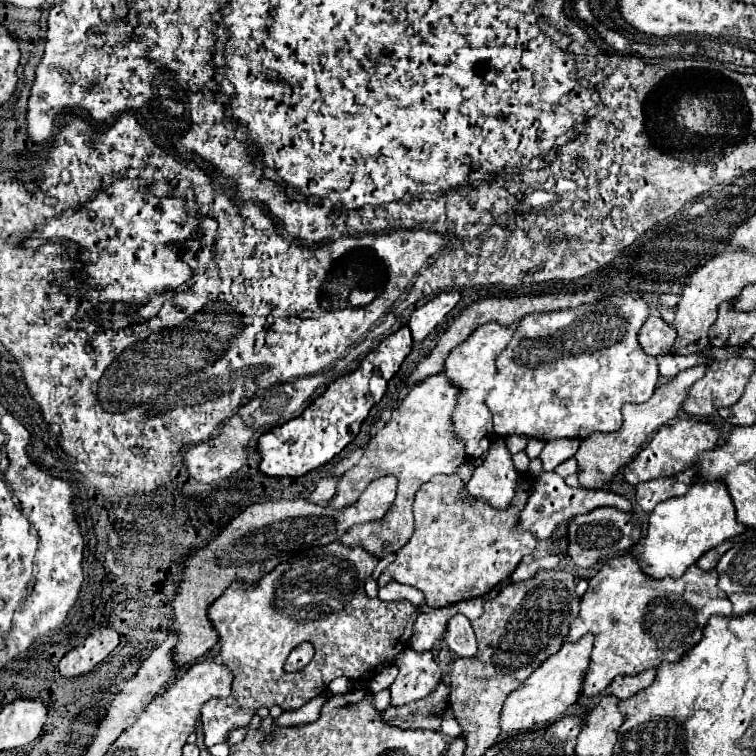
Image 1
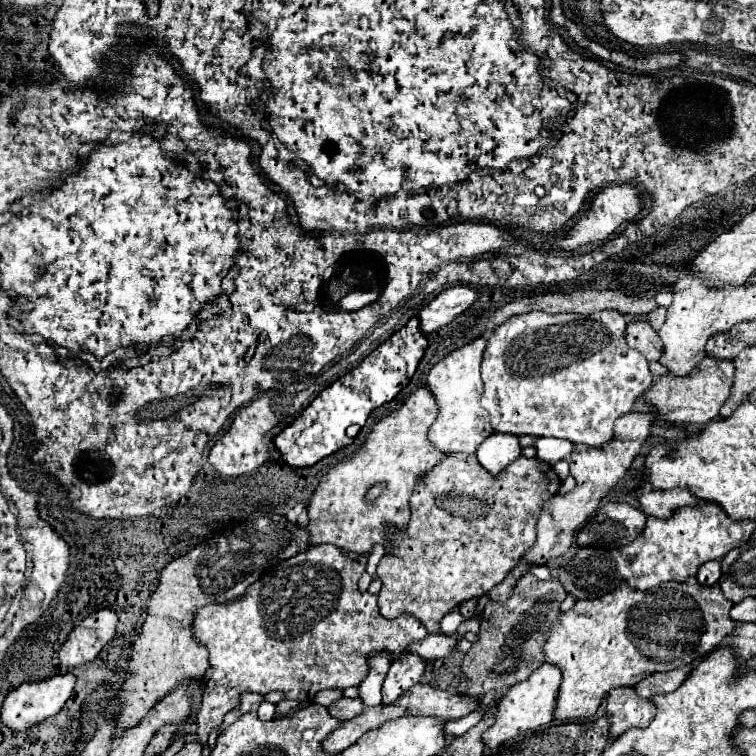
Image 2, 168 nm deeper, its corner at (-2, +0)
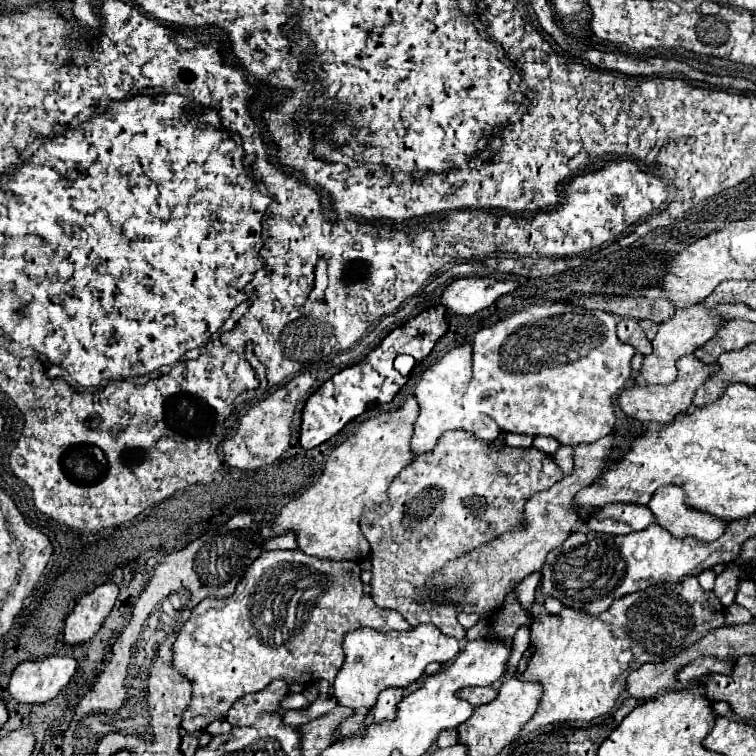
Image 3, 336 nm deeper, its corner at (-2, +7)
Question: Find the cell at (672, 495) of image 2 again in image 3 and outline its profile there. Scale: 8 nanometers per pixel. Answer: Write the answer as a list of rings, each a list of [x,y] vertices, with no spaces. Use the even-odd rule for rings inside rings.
[[[676,484],[658,488],[648,508],[654,514],[656,524],[674,536],[692,536],[700,542],[712,542],[720,538],[726,528],[726,522],[714,522],[714,516],[688,508],[684,490],[676,488]]]

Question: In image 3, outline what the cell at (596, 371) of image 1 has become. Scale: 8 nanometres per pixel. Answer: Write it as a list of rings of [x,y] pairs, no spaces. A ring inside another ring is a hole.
[[[540,304],[540,306],[530,306],[522,312],[516,312],[488,328],[482,328],[474,340],[472,340],[472,372],[474,378],[470,382],[470,402],[472,406],[482,412],[488,414],[502,432],[516,432],[516,434],[530,434],[530,436],[552,436],[556,438],[560,444],[568,444],[568,446],[576,446],[576,444],[590,444],[596,442],[600,438],[604,438],[606,434],[612,432],[614,424],[616,424],[616,396],[626,388],[630,376],[632,376],[632,358],[634,358],[636,350],[630,344],[624,344],[622,340],[618,340],[616,336],[616,316],[602,312],[602,310],[586,310],[580,306],[572,306],[572,304]]]

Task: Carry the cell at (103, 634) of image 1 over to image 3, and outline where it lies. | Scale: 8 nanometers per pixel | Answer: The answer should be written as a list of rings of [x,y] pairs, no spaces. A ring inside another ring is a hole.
[[[106,582],[86,594],[66,618],[64,644],[76,646],[94,638],[118,600],[118,586]]]

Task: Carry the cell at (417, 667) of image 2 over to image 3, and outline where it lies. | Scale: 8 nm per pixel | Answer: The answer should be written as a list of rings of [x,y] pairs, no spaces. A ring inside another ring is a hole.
[[[388,688],[388,690],[384,690],[378,696],[378,702],[376,702],[374,710],[372,710],[374,720],[384,720],[384,718],[392,720],[394,712],[396,712],[396,704],[402,700],[402,696],[404,696],[402,688]]]

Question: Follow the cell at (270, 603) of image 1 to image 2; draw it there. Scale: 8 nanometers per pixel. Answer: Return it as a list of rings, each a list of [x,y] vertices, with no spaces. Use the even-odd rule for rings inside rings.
[[[332,545],[310,547],[304,553],[280,561],[258,581],[254,581],[242,597],[224,605],[200,607],[200,611],[196,611],[192,635],[208,649],[208,661],[212,667],[212,675],[204,687],[202,705],[196,715],[196,735],[202,745],[206,745],[210,731],[222,723],[224,715],[236,707],[236,703],[240,703],[240,693],[244,691],[256,691],[262,695],[282,691],[286,699],[310,703],[322,689],[346,689],[358,685],[368,673],[368,655],[384,649],[392,651],[394,655],[402,655],[412,641],[422,641],[424,635],[428,635],[410,615],[402,615],[394,621],[380,619],[376,595],[362,595],[358,591],[358,579],[364,569],[364,555],[348,555]]]

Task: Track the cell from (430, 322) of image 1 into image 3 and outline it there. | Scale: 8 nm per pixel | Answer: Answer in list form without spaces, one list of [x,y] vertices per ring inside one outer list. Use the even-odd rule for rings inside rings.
[[[458,278],[448,284],[442,292],[440,304],[446,308],[446,316],[472,316],[488,308],[498,296],[508,294],[518,288],[514,280],[496,280],[496,278]]]

